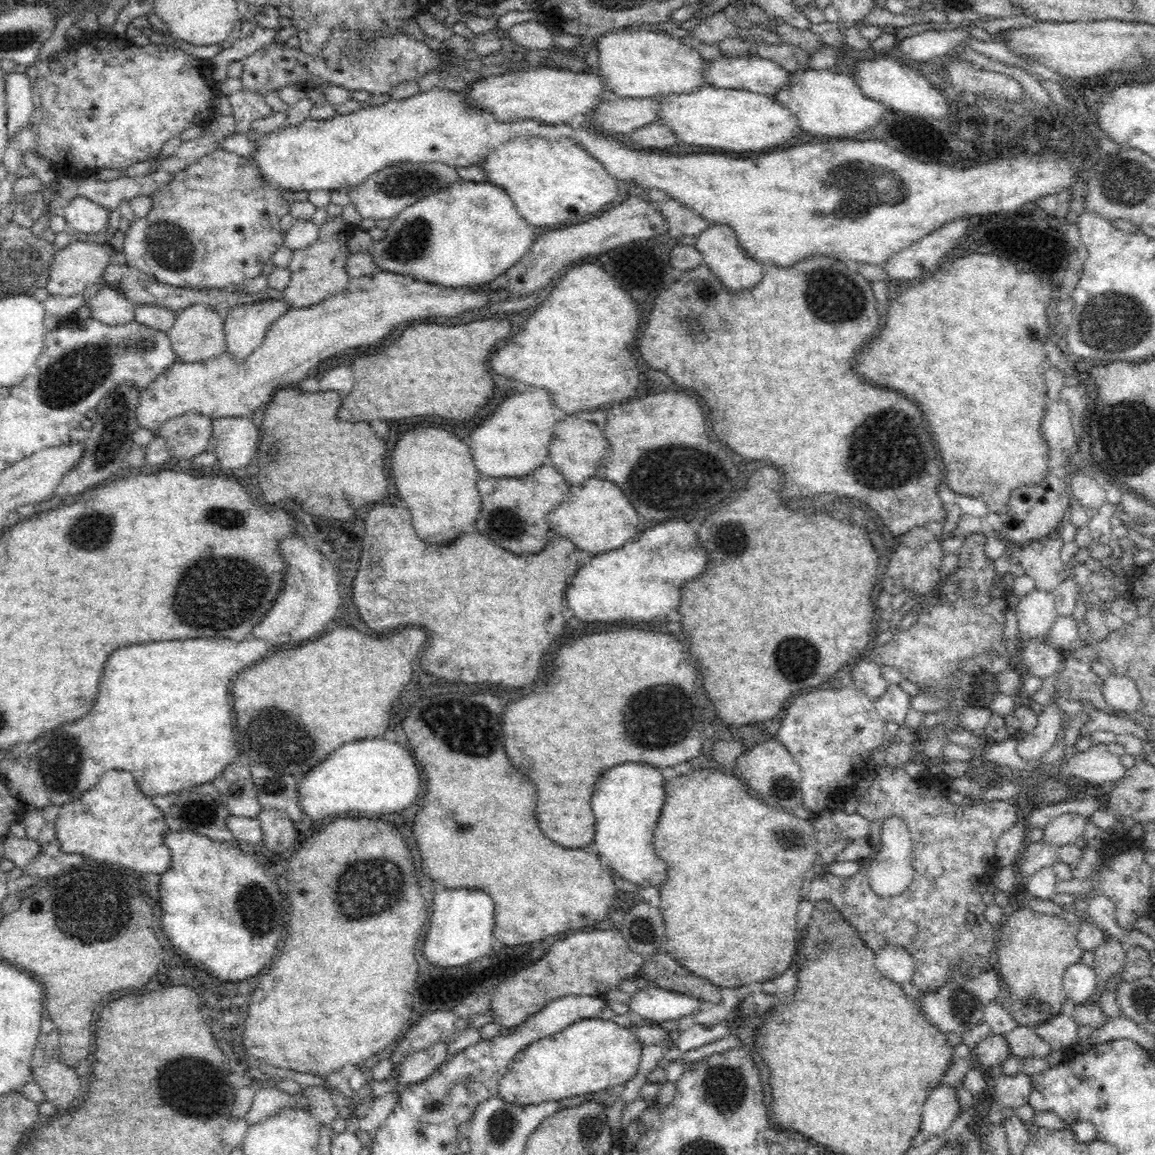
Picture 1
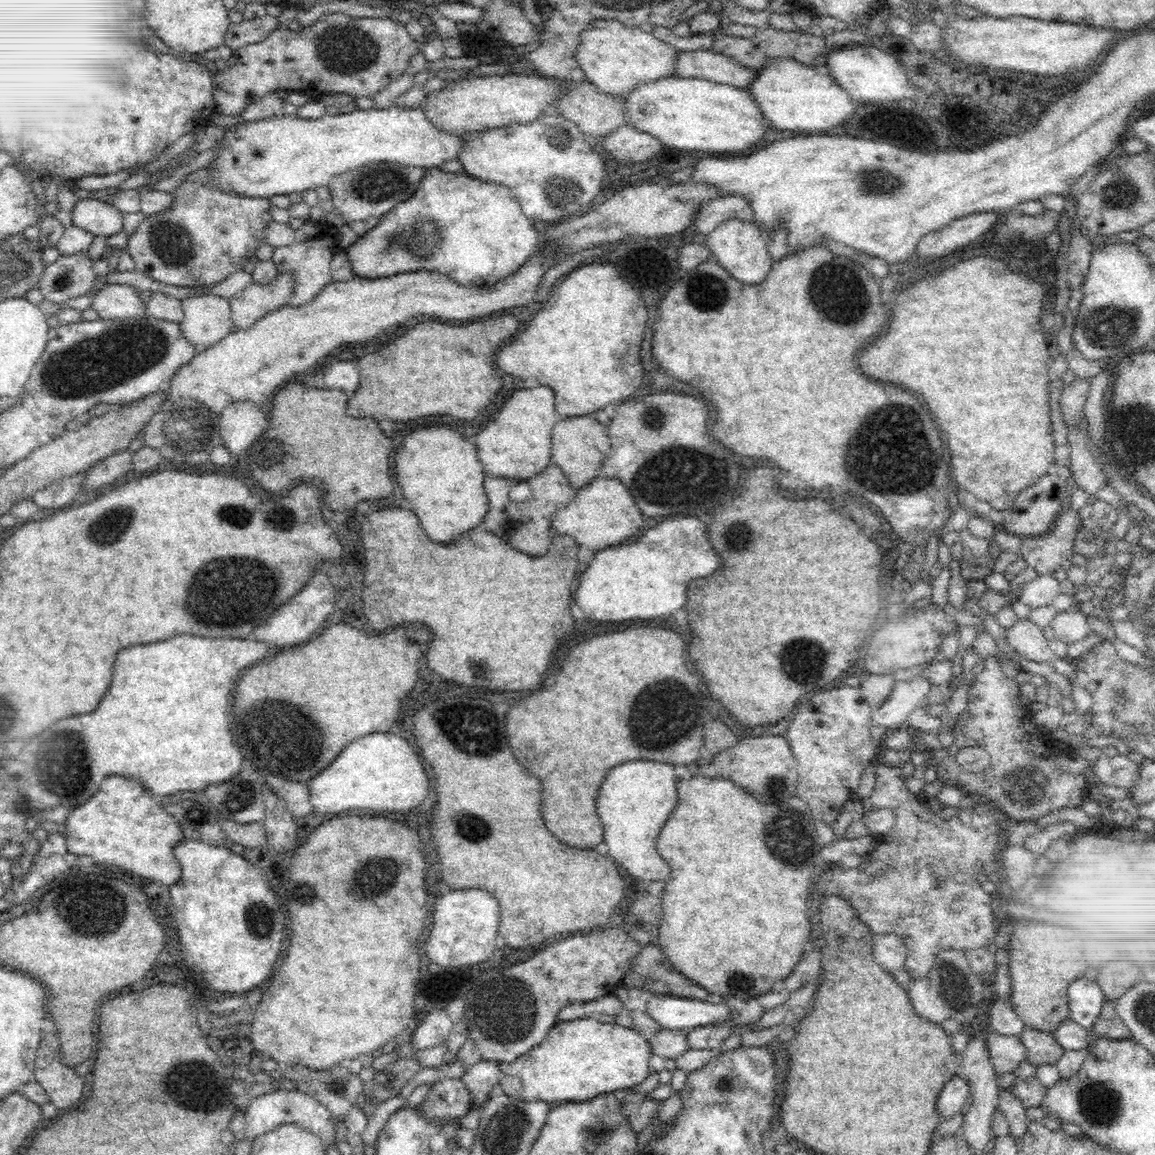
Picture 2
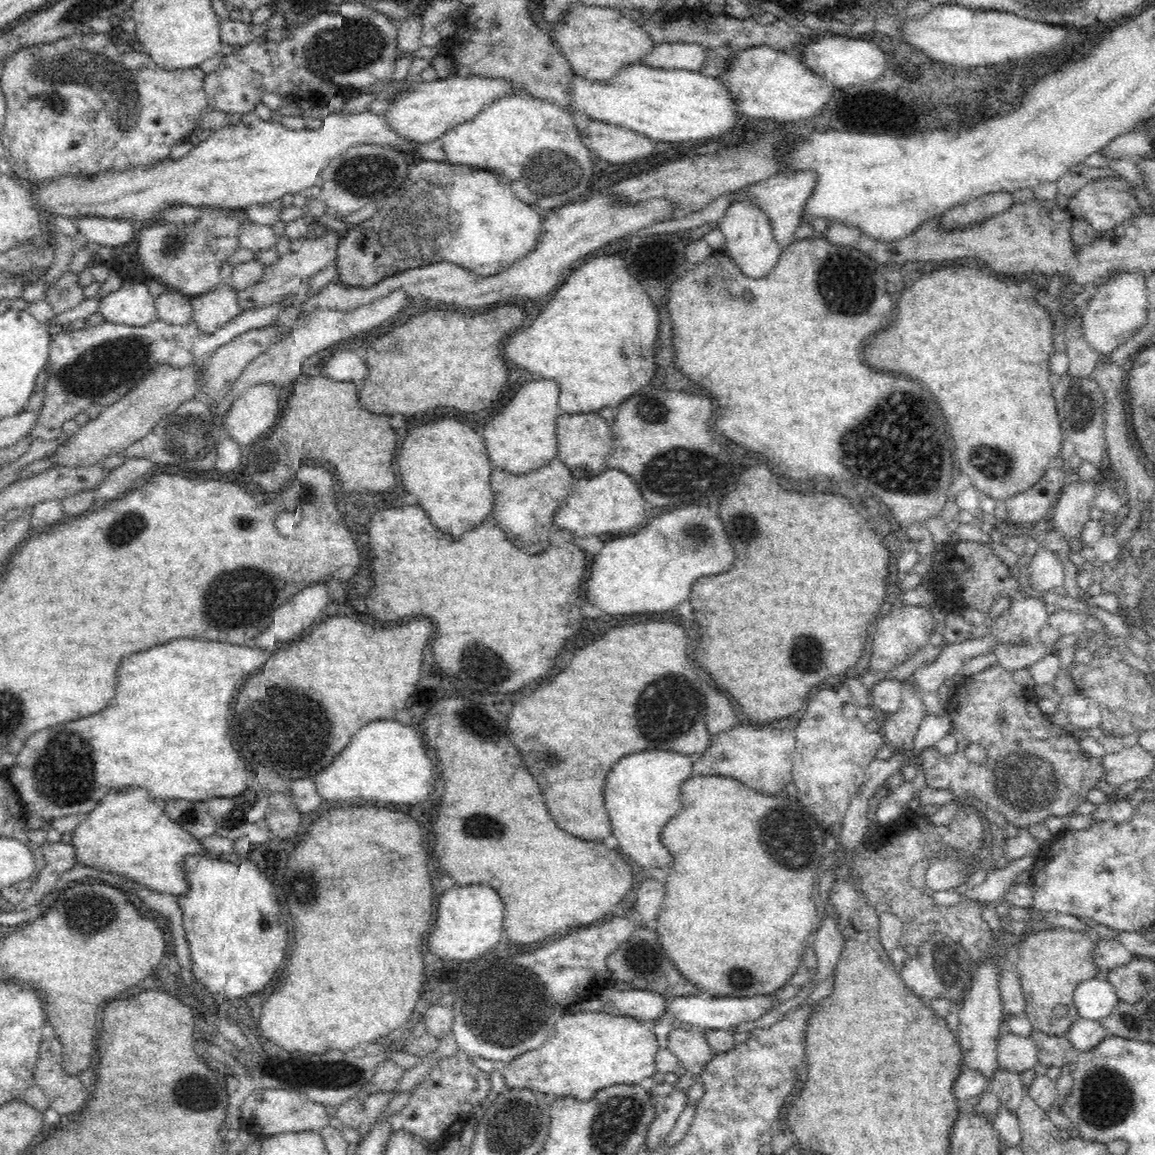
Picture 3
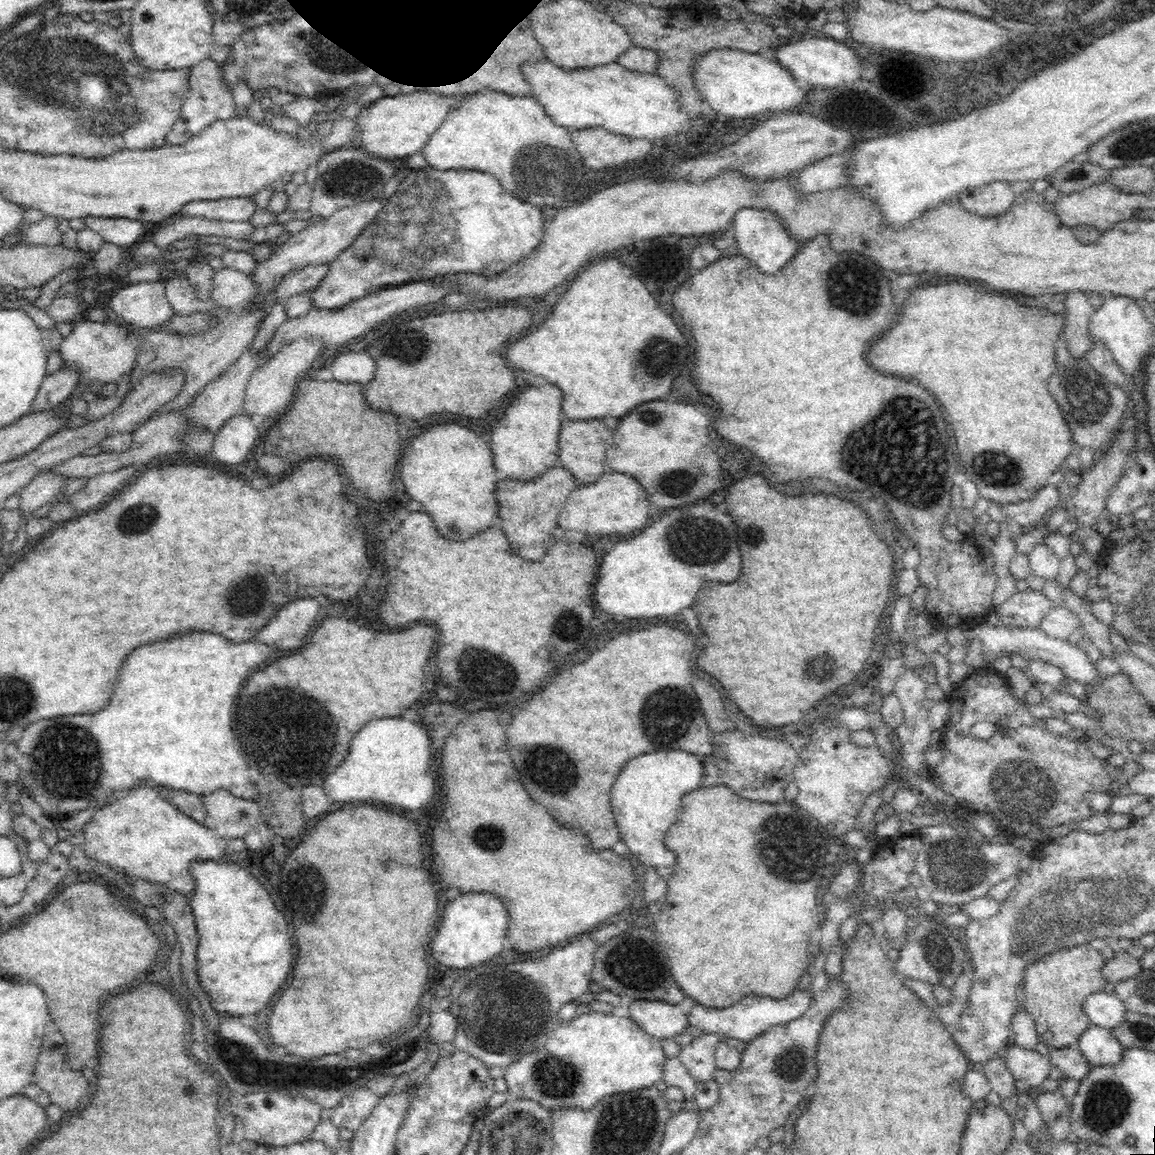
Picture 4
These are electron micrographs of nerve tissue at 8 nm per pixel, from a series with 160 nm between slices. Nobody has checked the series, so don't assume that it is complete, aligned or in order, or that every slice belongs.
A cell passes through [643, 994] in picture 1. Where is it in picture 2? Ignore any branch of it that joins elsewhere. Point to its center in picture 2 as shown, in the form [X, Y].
[672, 1014]

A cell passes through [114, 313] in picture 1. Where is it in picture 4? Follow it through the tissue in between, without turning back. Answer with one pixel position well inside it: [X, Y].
[143, 305]

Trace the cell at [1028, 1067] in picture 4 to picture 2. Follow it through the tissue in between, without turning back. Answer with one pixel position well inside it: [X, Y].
[1006, 1053]

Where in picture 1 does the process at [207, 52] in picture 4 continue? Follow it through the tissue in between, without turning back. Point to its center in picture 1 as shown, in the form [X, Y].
[199, 10]

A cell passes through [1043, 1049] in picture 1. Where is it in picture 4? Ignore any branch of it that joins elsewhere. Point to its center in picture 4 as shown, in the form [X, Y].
[1073, 1065]

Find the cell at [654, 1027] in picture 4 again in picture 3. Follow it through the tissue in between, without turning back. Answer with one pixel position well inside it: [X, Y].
[648, 1005]

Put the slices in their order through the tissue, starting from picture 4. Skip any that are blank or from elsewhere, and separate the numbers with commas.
4, 3, 2, 1

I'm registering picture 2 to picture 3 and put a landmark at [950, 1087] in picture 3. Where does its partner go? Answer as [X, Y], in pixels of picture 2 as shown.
[949, 1093]

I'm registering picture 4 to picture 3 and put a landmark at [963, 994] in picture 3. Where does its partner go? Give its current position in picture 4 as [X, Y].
[962, 1000]

